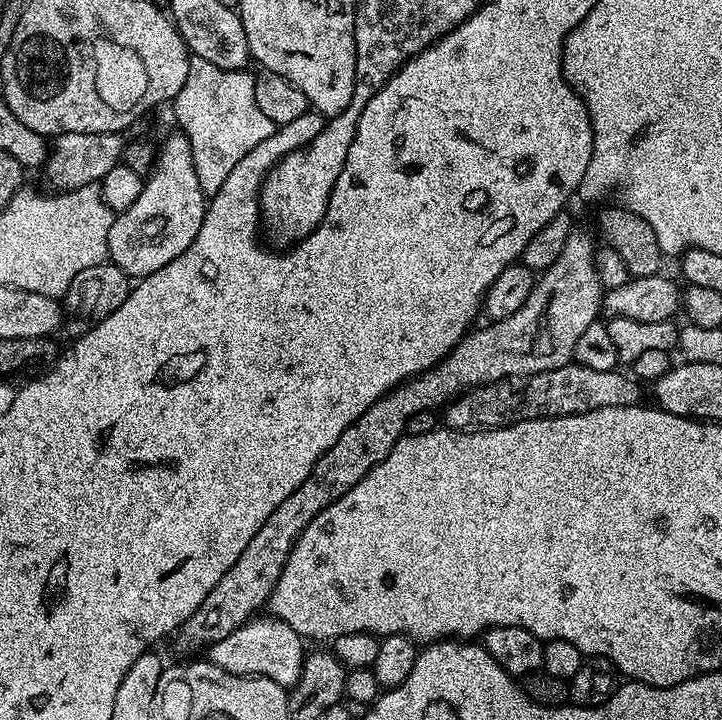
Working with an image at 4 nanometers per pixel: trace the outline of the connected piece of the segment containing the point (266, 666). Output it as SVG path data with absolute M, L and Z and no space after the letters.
M257 615L246 621L234 634L226 634L220 642L207 645L206 658L214 666L239 676L261 676L278 682L278 686L291 690L302 674L306 657L305 641L286 622L276 619L275 615Z

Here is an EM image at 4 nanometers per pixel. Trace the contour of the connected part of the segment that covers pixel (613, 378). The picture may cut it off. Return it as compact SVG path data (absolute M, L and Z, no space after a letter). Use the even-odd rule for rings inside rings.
M578 363L567 364L542 374L534 374L517 383L509 378L493 384L480 384L457 396L442 412L442 420L451 431L475 432L485 428L505 428L523 420L547 416L573 416L600 410L606 406L630 406L641 403L641 385L620 370L590 370ZM516 384L520 384L516 388ZM445 420L445 421L444 421Z

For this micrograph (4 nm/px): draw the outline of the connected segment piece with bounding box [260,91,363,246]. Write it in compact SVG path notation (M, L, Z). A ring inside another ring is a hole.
M353 91L346 110L329 117L306 147L284 156L268 172L260 187L260 211L267 233L269 230L280 246L299 243L324 220L334 182L345 165L362 112L360 100L356 100Z

